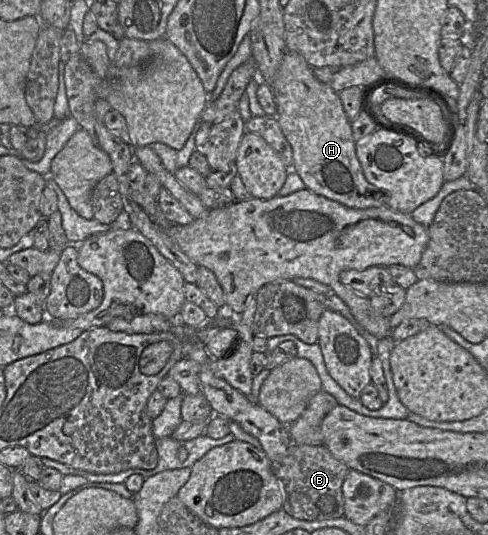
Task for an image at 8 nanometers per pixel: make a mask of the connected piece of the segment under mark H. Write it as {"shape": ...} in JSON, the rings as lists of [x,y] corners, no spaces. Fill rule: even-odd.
{"shape":[[[287,50],[270,88],[277,106],[276,119],[292,148],[293,167],[291,171],[295,171],[301,177],[306,189],[350,208],[367,209],[388,206],[388,195],[369,183],[364,176],[356,155],[352,122],[344,111],[338,93],[315,77],[312,67],[304,57]]]}

